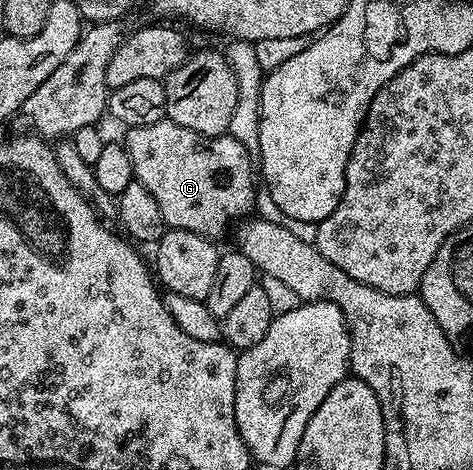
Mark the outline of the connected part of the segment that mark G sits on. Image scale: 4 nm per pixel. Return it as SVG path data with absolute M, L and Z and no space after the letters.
M165 119L156 122L152 126L136 126L135 128L127 128L124 143L128 154L132 158L132 170L134 171L134 178L139 180L143 186L152 194L152 198L156 198L156 203L160 206L160 214L164 214L164 222L167 229L179 228L180 230L188 230L195 232L207 238L219 238L226 232L226 227L230 223L241 221L243 218L249 217L255 211L255 195L256 187L254 188L254 176L256 180L256 168L250 165L250 158L252 160L252 152L245 148L236 137L232 135L224 136L205 136L196 130L188 130L184 126L180 126L176 122Z

